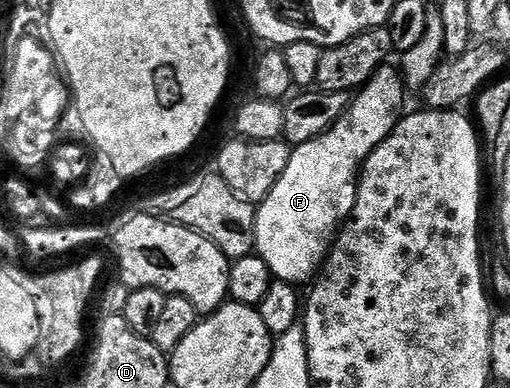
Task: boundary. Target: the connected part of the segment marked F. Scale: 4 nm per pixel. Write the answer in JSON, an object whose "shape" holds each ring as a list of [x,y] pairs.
{"shape":[[[391,65],[379,68],[374,76],[348,102],[347,111],[323,135],[313,141],[294,148],[289,157],[289,165],[285,165],[285,173],[281,173],[281,181],[273,185],[269,197],[258,204],[255,212],[255,251],[269,265],[272,276],[280,283],[296,285],[310,284],[318,276],[337,232],[351,218],[351,210],[357,197],[358,181],[363,170],[363,162],[389,137],[389,133],[399,124],[403,107],[403,76]]]}

